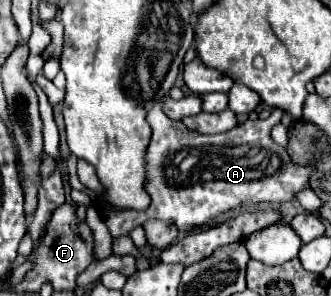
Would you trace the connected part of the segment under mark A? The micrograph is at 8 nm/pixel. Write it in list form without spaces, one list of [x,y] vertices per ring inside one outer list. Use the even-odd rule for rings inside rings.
[[[156,104],[148,112],[148,124],[152,128],[152,138],[148,144],[146,152],[146,164],[148,164],[148,178],[144,182],[146,192],[150,194],[150,206],[146,210],[128,210],[128,212],[116,212],[116,208],[108,208],[104,204],[102,194],[104,188],[100,188],[100,180],[96,180],[96,170],[86,162],[78,160],[78,178],[80,182],[90,188],[94,194],[100,198],[100,208],[104,212],[104,222],[114,238],[118,236],[128,236],[136,226],[142,226],[146,220],[156,218],[156,220],[170,220],[178,226],[182,232],[192,232],[194,228],[202,224],[214,222],[214,218],[222,212],[228,212],[232,208],[244,206],[250,208],[260,202],[284,202],[292,200],[306,184],[310,178],[310,172],[314,168],[302,168],[296,166],[290,156],[286,154],[284,148],[280,148],[272,138],[270,130],[281,122],[285,112],[280,108],[274,108],[268,120],[246,120],[244,124],[238,124],[236,128],[228,130],[226,134],[216,134],[216,136],[202,136],[198,132],[188,130],[182,122],[170,120],[164,112],[162,106]],[[182,148],[204,148],[208,152],[208,164],[210,168],[202,166],[200,168],[200,178],[196,182],[190,182],[186,186],[170,186],[164,170],[172,162],[172,158],[182,150]],[[270,158],[278,158],[278,168],[270,168]]]

